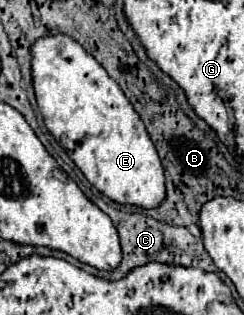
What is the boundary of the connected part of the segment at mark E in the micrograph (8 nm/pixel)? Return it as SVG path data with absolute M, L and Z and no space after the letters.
M48 35L38 39L32 47L32 83L38 101L38 109L44 117L44 125L54 137L64 137L62 145L76 167L84 173L84 177L106 197L116 203L130 203L144 209L158 207L164 197L164 169L160 157L156 153L154 143L150 141L146 127L132 103L120 89L120 85L106 73L106 69L72 37L68 35Z

